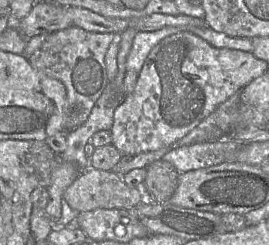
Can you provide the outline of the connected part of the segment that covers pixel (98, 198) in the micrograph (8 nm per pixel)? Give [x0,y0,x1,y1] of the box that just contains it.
[64,168,144,213]

